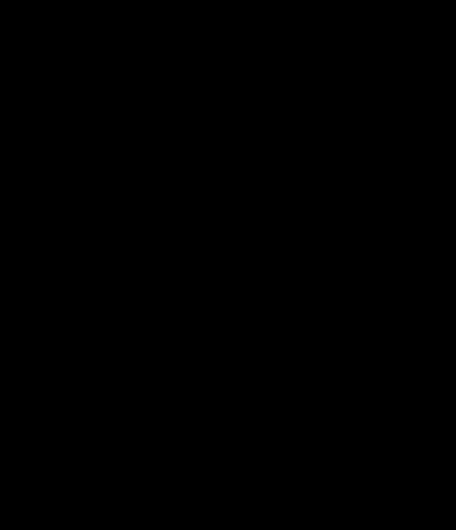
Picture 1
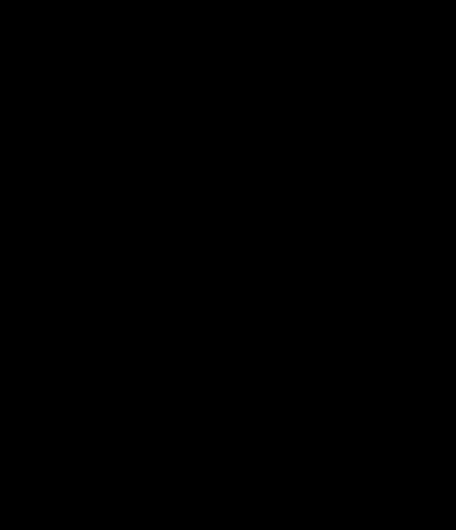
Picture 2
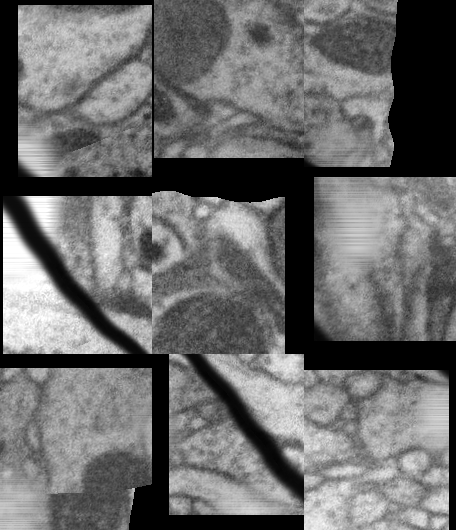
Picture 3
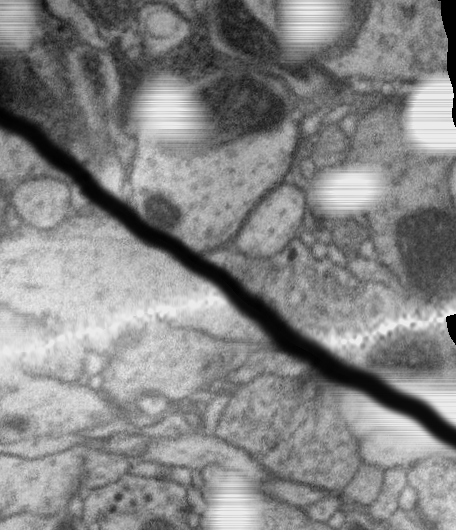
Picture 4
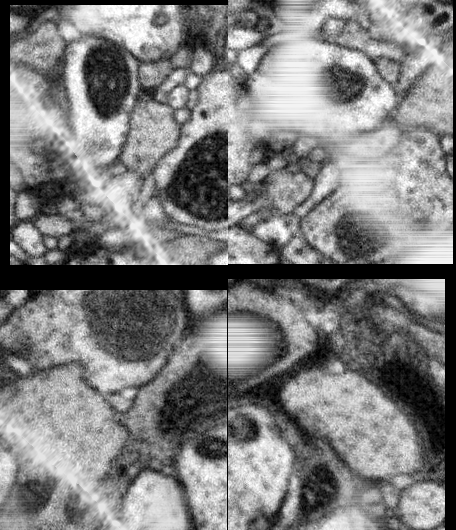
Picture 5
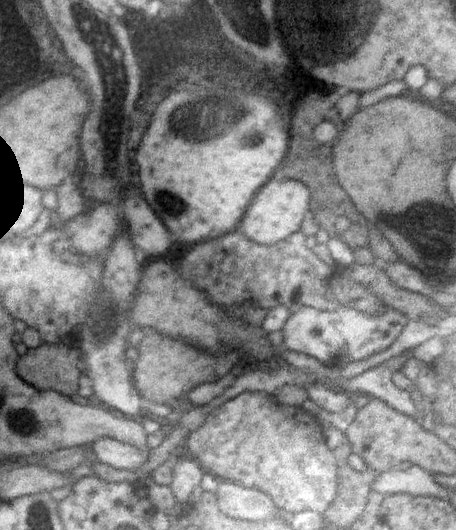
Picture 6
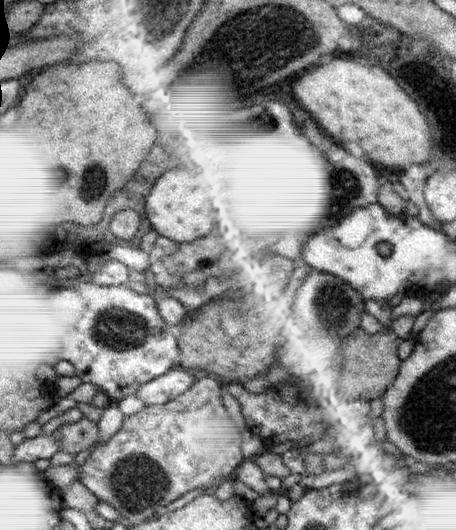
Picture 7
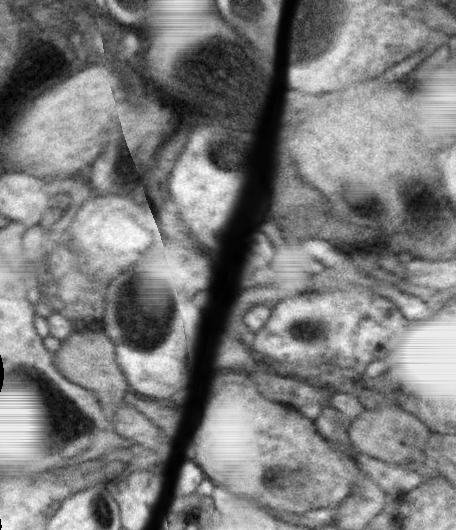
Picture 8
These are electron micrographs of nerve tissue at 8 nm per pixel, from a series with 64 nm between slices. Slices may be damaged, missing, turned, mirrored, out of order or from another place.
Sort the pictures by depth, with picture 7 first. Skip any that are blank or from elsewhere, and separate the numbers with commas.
7, 5, 8, 6, 4, 3

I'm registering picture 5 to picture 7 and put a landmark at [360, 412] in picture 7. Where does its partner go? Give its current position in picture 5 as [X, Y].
[137, 181]

